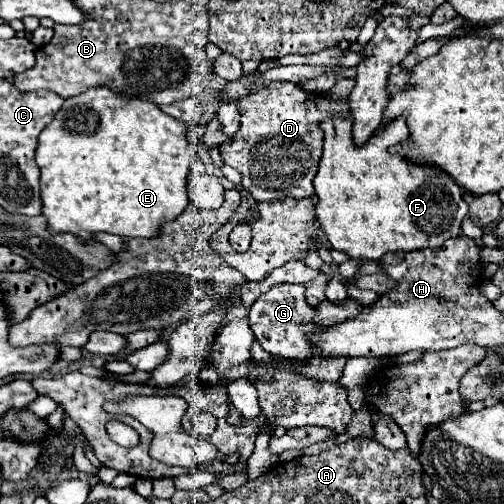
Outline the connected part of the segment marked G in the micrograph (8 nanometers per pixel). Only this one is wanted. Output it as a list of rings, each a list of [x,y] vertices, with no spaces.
[[[276,285],[268,293],[264,293],[250,307],[250,329],[254,331],[258,343],[270,353],[286,359],[308,361],[312,357],[322,357],[324,353],[310,341],[310,335],[320,331],[320,323],[312,323],[314,309],[304,299],[304,285]]]

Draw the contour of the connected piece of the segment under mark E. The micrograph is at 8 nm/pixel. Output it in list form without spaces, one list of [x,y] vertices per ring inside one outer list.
[[[96,87],[92,91],[86,91],[84,95],[76,95],[72,99],[66,99],[60,111],[54,115],[52,123],[44,127],[44,131],[38,137],[38,149],[36,149],[36,163],[42,171],[40,175],[40,191],[42,191],[42,201],[44,201],[44,217],[48,219],[48,229],[58,235],[58,233],[72,233],[76,235],[82,243],[94,243],[94,233],[112,233],[120,237],[158,237],[160,227],[168,221],[174,221],[188,205],[188,179],[190,179],[190,167],[196,161],[196,153],[192,147],[188,147],[188,129],[184,123],[172,119],[170,115],[162,113],[154,103],[140,101],[140,99],[124,99],[106,87]]]

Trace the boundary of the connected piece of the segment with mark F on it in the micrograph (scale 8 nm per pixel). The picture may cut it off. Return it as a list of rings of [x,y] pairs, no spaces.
[[[332,117],[322,123],[324,129],[324,153],[320,159],[320,169],[314,177],[314,191],[318,195],[316,219],[322,233],[336,251],[344,251],[350,259],[358,261],[382,261],[390,253],[408,253],[416,249],[436,249],[446,239],[460,235],[460,225],[468,215],[468,205],[462,199],[460,187],[432,167],[416,167],[400,155],[392,155],[388,149],[396,143],[408,139],[408,125],[404,119],[396,119],[384,125],[364,147],[352,143],[352,119]]]

